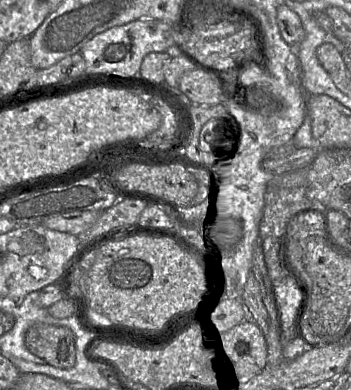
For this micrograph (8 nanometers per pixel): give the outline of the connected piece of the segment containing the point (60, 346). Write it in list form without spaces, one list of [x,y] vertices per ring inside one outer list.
[[[37,323],[27,330],[24,341],[32,354],[51,366],[60,369],[75,366],[75,335],[67,327]]]

